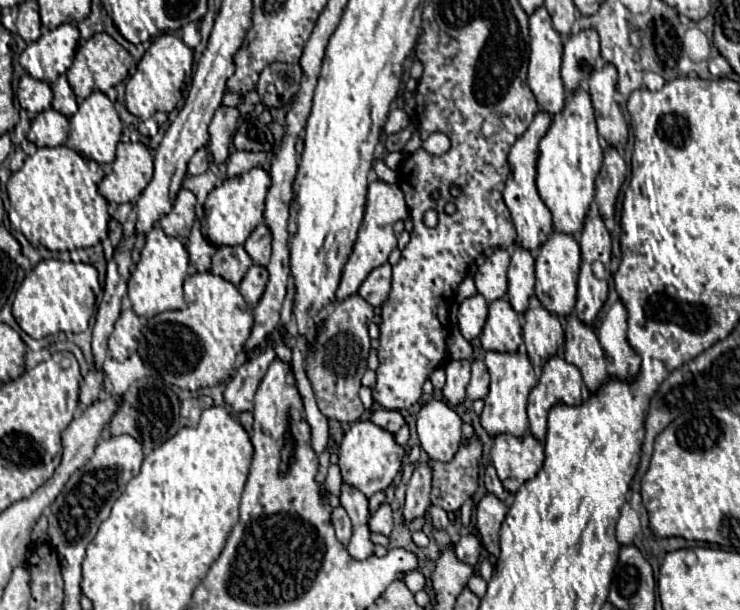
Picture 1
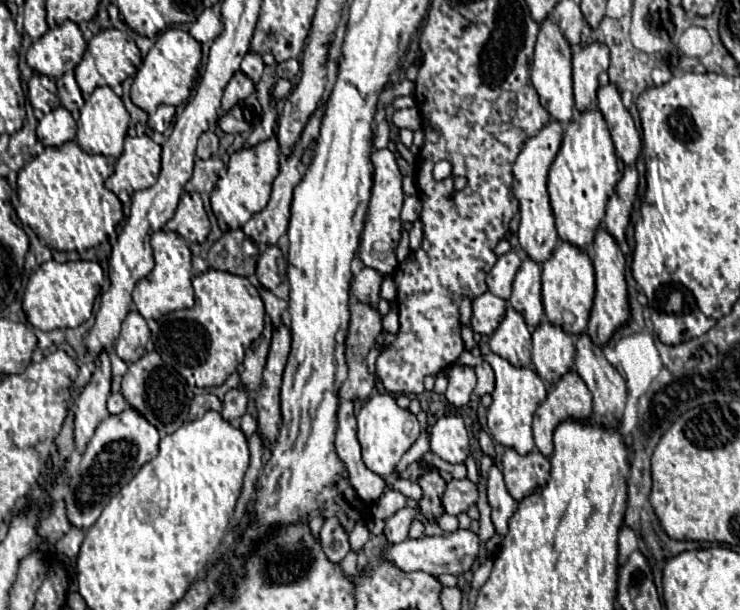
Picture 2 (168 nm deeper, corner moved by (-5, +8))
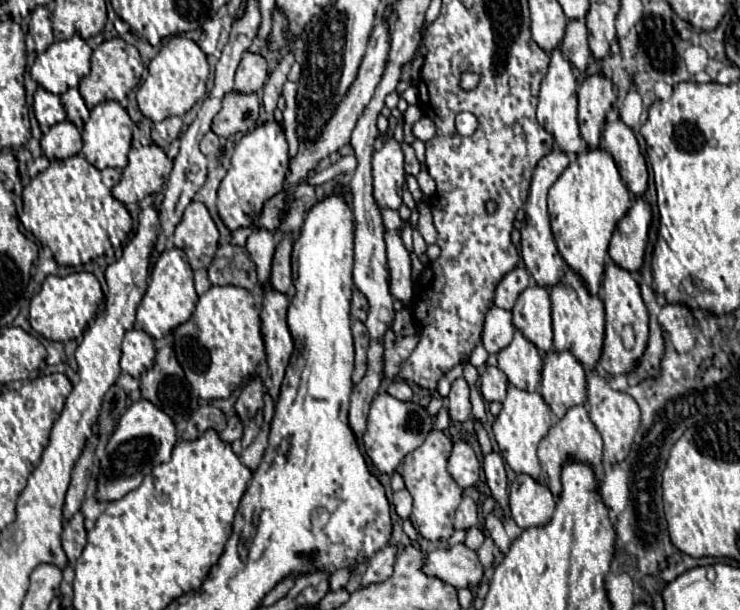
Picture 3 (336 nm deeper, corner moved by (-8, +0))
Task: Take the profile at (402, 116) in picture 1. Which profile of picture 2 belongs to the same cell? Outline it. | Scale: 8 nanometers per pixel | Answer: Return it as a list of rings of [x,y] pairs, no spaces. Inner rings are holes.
[[[407,108],[407,110],[397,110],[393,114],[393,124],[397,128],[409,128],[409,130],[419,130],[421,128],[421,114],[417,108]]]

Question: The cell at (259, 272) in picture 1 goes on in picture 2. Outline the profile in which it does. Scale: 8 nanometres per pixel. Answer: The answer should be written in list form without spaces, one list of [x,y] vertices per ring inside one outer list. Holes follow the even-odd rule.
[[[267,246],[257,262],[257,280],[263,288],[275,290],[287,278],[287,258],[279,246]]]

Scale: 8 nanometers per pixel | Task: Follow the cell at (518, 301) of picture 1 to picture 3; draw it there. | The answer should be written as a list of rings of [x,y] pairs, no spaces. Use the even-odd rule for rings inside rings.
[[[528,286],[512,308],[514,326],[540,350],[552,350],[552,320],[550,320],[550,296],[544,286]]]

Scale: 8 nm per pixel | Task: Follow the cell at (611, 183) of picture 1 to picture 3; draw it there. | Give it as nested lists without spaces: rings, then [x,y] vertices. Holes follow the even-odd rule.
[[[636,196],[628,212],[618,222],[608,250],[610,258],[624,270],[630,270],[630,272],[640,270],[644,260],[650,220],[652,220],[652,212],[648,202],[644,202],[642,196]]]

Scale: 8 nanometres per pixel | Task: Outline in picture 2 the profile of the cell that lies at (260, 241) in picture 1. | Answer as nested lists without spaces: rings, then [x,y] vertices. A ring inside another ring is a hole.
[[[323,98],[323,102],[317,106],[317,110],[313,112],[313,116],[309,118],[305,130],[301,132],[301,138],[297,140],[297,146],[293,146],[291,154],[287,156],[287,160],[281,164],[281,170],[279,170],[279,176],[275,178],[273,182],[273,192],[271,192],[271,198],[269,198],[269,204],[259,210],[257,214],[253,214],[253,218],[249,218],[249,222],[245,222],[243,226],[243,232],[253,238],[257,244],[277,244],[277,240],[287,232],[287,226],[289,226],[289,202],[293,200],[293,188],[297,186],[297,182],[301,180],[301,174],[297,170],[297,166],[301,164],[301,158],[305,154],[305,150],[317,140],[317,134],[319,134],[319,128],[321,128],[321,118],[325,114],[325,102],[327,98]]]

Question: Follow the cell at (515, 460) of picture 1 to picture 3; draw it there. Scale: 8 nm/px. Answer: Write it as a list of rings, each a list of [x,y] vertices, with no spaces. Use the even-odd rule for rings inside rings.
[[[518,474],[510,484],[510,512],[520,528],[542,526],[554,510],[554,496],[542,480]]]

